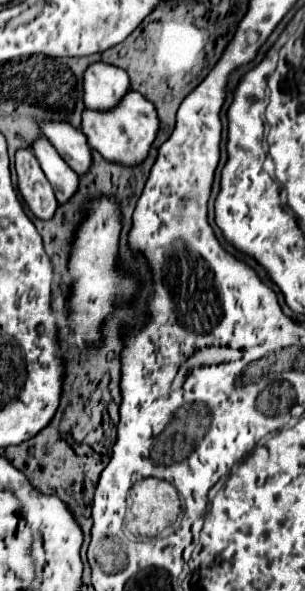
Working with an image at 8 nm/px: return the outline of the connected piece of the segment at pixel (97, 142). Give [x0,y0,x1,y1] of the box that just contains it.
[81,91,159,165]

